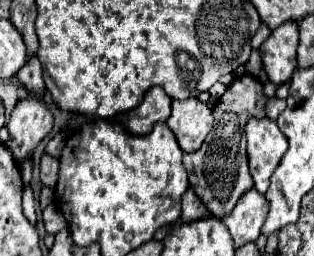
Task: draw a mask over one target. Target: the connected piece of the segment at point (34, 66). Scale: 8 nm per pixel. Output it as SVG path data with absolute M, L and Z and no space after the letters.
M32 56L30 62L26 62L26 66L16 76L26 86L26 90L36 90L36 92L46 90L44 80L42 80L42 64L40 64L38 56Z

